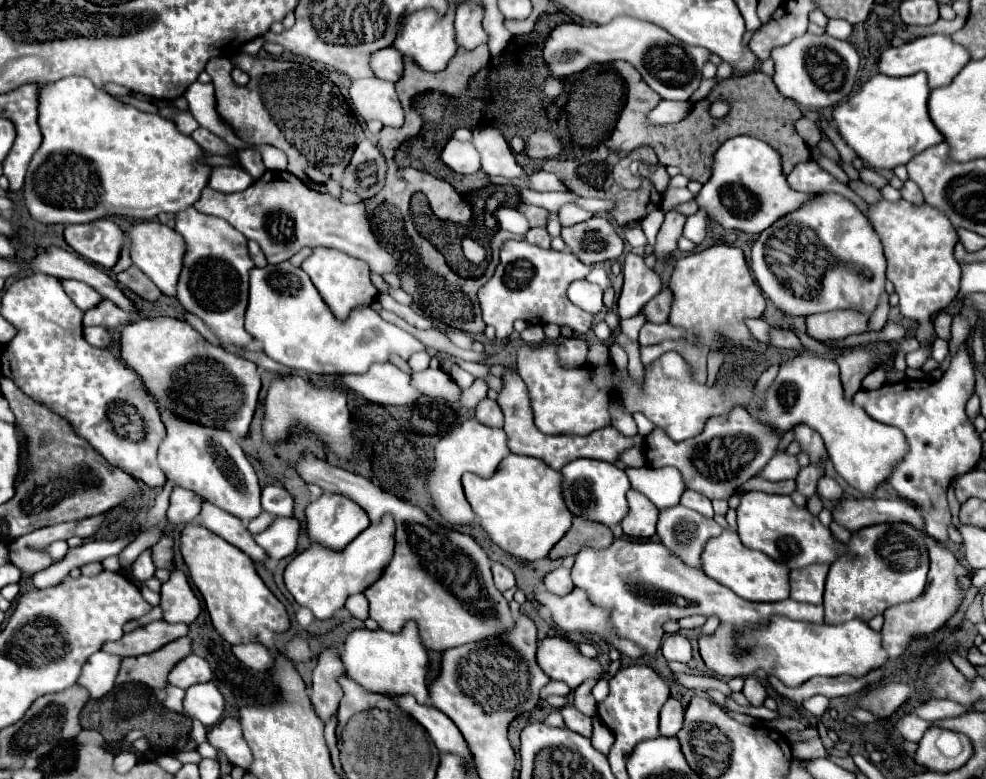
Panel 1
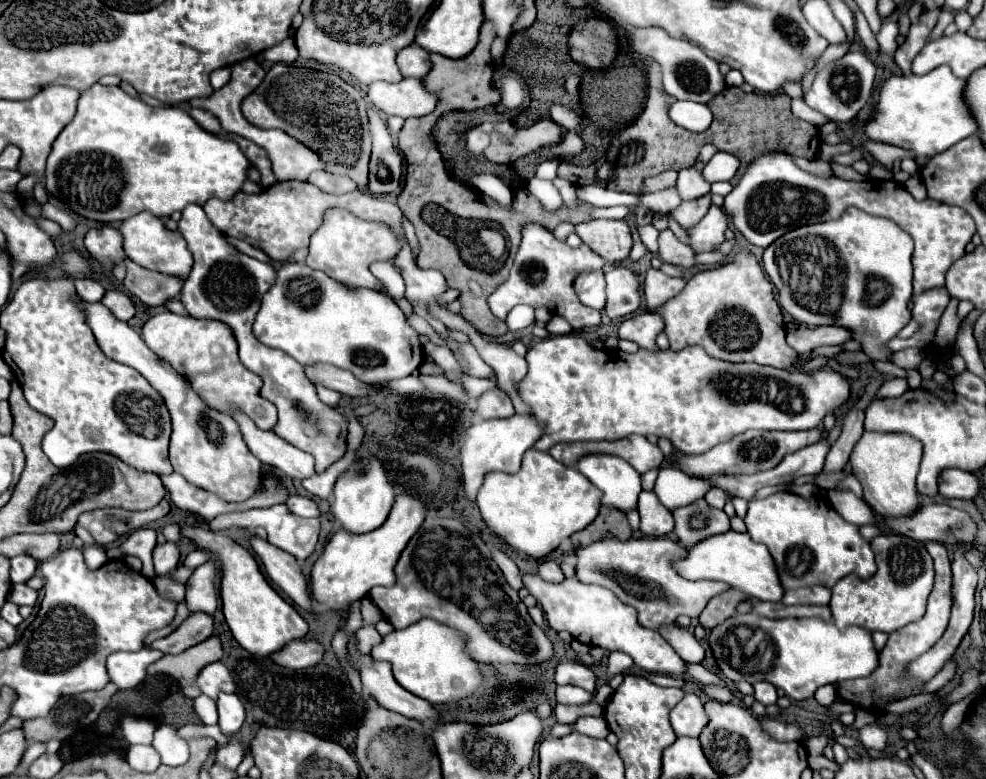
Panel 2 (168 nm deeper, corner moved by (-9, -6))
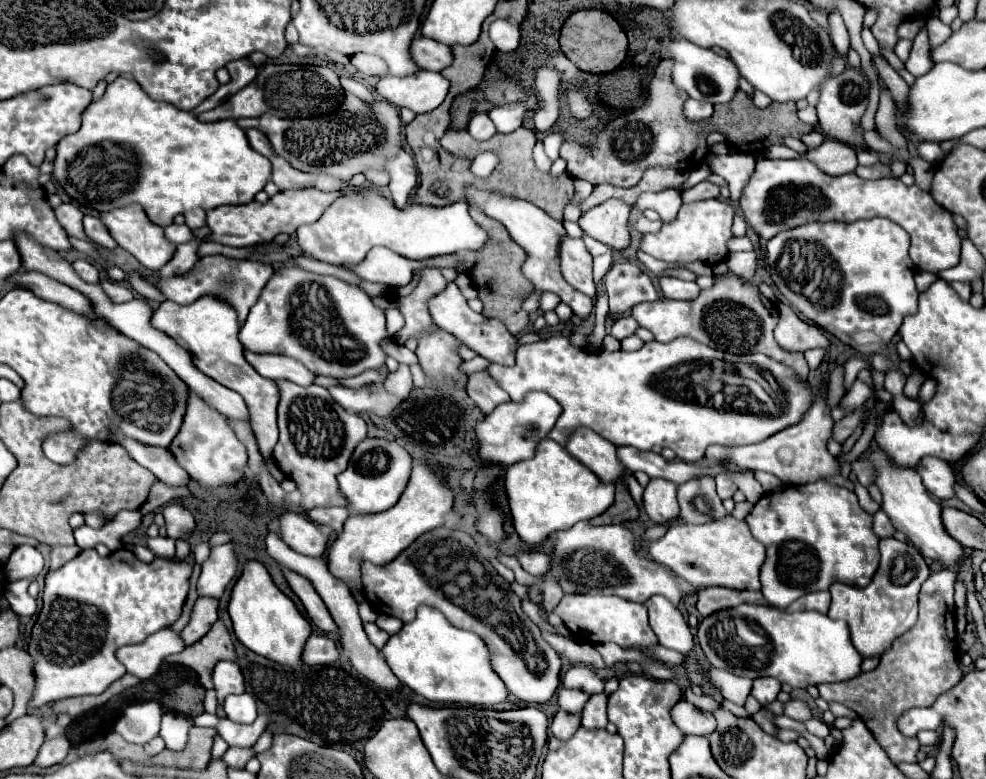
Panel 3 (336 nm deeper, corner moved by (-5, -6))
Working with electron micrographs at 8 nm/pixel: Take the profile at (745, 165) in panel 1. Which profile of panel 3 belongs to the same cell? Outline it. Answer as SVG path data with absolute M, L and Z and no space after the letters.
M763 158L757 162L755 172L739 198L739 208L749 228L763 240L771 240L783 230L809 222L855 222L861 218L883 216L909 232L909 256L919 270L937 276L941 270L953 268L959 262L961 238L953 214L941 208L929 192L917 186L905 186L899 178L863 180L855 174L829 176L811 160Z

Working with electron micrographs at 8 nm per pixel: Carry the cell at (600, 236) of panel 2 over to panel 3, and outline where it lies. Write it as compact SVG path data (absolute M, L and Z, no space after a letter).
M607 200L605 204L587 210L579 218L579 226L587 236L607 244L609 248L625 250L631 244L627 226L629 212L631 206L623 204L621 200Z

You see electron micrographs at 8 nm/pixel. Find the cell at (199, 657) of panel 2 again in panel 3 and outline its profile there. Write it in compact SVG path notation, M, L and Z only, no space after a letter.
M221 620L197 644L187 646L179 654L165 658L169 664L181 664L197 674L197 680L211 680L211 670L219 660L235 660L231 636Z

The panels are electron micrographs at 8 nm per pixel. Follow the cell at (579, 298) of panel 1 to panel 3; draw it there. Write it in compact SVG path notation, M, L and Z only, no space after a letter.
M565 238L561 242L561 272L573 288L589 298L595 298L593 256L587 252L583 240Z

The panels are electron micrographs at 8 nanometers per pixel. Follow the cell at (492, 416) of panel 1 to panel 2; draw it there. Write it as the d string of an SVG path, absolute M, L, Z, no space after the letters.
M495 386L479 396L477 412L481 418L505 418L505 416L513 416L515 408L509 394Z

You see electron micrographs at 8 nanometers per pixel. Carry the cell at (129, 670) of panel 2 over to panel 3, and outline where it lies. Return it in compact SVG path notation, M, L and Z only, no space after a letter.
M163 628L155 634L151 634L145 642L135 644L135 646L123 646L117 650L117 660L125 664L127 674L137 676L139 680L151 678L163 660L171 654L177 654L185 648L183 640L179 638L177 632L171 628Z

